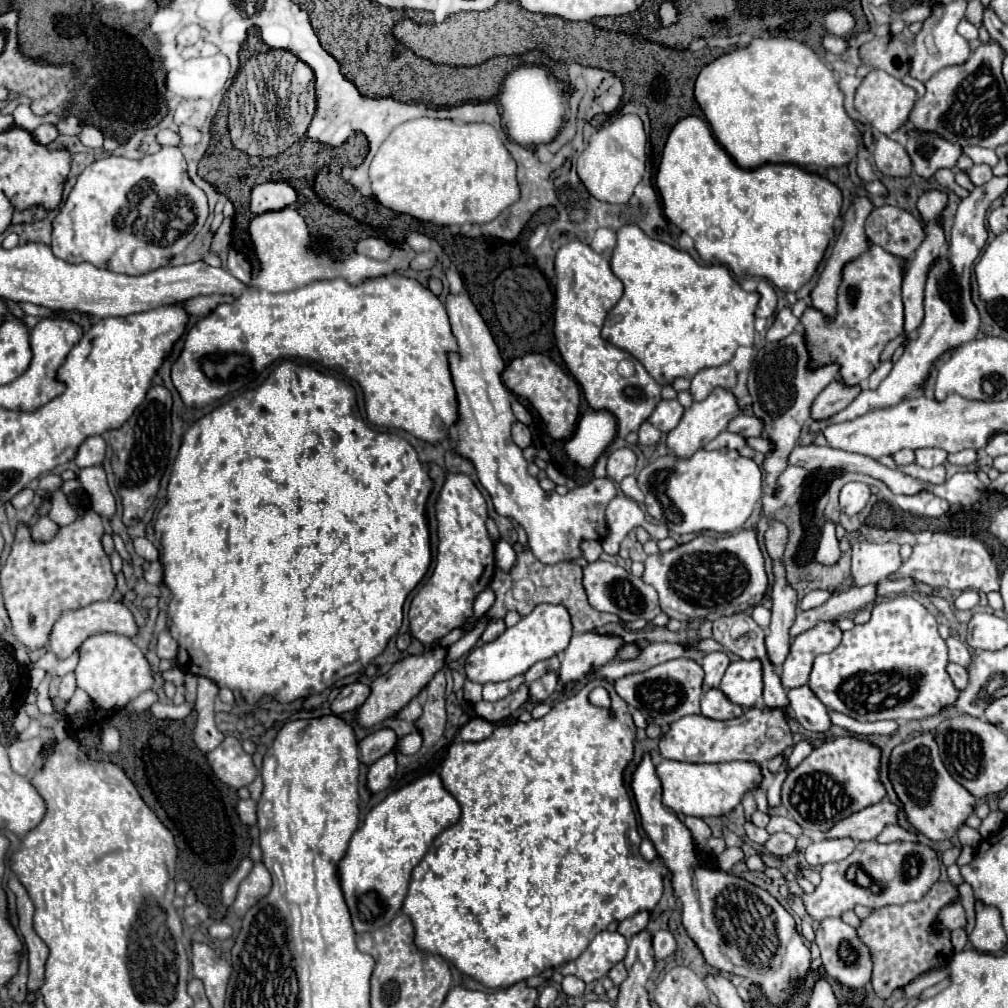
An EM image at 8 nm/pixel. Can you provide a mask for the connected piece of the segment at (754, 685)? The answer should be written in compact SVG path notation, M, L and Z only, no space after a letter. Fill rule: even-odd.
M759 659L733 661L727 667L719 689L743 709L753 707L763 693L763 663Z

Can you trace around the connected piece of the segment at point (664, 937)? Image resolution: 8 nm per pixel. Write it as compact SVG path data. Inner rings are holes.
M657 931L653 935L653 953L655 953L655 959L667 959L669 955L673 955L677 949L675 945L675 939L669 931Z

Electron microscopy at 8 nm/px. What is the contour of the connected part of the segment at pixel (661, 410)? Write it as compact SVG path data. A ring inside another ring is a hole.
M677 399L673 401L661 401L655 407L655 413L649 417L649 421L663 433L669 433L671 429L677 427L677 423L681 421L685 409L681 407L681 403Z

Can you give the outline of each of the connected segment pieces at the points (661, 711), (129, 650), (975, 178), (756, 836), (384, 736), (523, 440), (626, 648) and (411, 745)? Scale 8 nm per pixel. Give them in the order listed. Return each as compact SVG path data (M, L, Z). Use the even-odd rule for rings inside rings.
M673 659L673 661L665 661L661 665L655 665L647 671L621 677L613 685L615 685L617 695L629 707L641 711L643 715L649 715L659 725L671 725L685 715L699 715L701 713L699 699L703 693L703 679L705 679L703 667L697 661Z
M97 633L81 645L75 677L77 685L95 701L97 707L105 711L125 707L129 701L153 687L151 663L129 637L117 633Z
M973 165L969 175L971 175L971 181L975 185L983 185L983 183L987 183L993 177L993 171L991 171L989 165Z
M745 823L745 831L747 831L747 837L749 837L753 843L765 845L765 843L767 843L767 839L769 839L769 833L767 833L765 829L755 827L753 823Z
M383 727L375 733L369 733L365 739L359 741L359 753L361 753L361 763L363 765L373 765L377 759L381 759L383 755L391 753L393 747L397 743L397 735L393 729Z
M515 421L515 425L513 425L513 441L515 441L521 449L529 447L529 445L531 445L531 429L529 429L525 423Z
M625 643L625 645L619 649L617 659L621 659L621 661L625 661L625 659L635 659L639 653L641 653L641 649L639 649L635 643Z
M411 731L411 733L407 733L405 737L401 737L401 739L399 739L399 743L397 743L395 751L397 751L397 753L401 753L401 755L413 755L413 753L417 753L417 751L419 751L421 743L423 743L421 733L419 733L419 731Z

